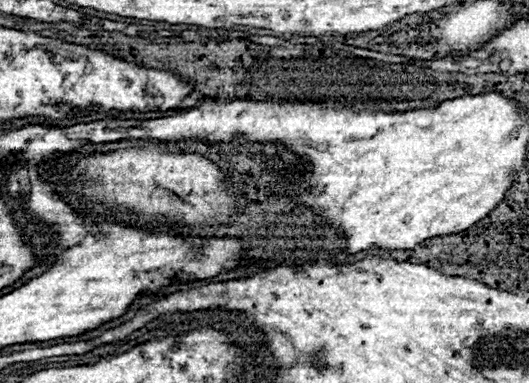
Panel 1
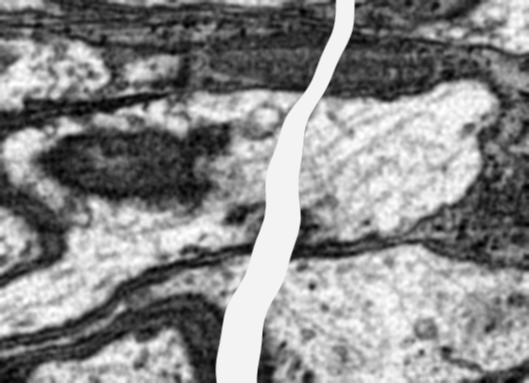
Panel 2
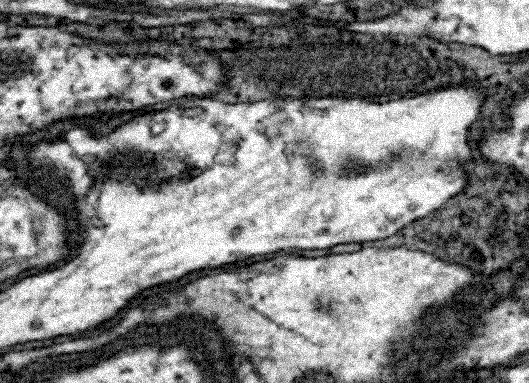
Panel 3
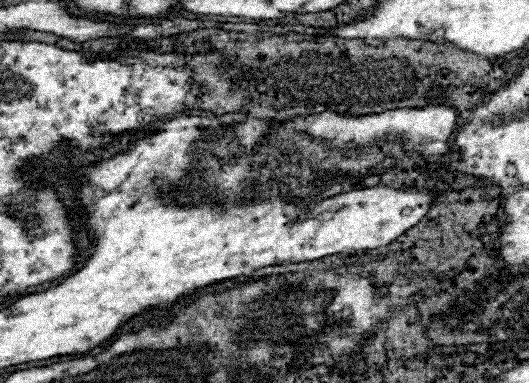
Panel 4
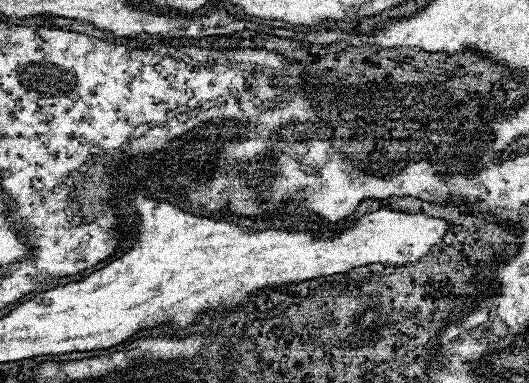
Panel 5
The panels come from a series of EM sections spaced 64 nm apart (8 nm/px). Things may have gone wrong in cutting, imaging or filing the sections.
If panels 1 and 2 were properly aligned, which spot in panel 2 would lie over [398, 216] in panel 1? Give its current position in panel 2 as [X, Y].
[391, 192]

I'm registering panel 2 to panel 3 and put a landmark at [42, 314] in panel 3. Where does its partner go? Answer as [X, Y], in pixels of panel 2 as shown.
[37, 313]

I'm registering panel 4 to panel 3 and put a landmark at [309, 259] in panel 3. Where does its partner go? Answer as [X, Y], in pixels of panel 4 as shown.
[303, 268]

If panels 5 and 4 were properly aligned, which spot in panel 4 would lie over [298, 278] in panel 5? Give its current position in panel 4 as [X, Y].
[275, 269]

